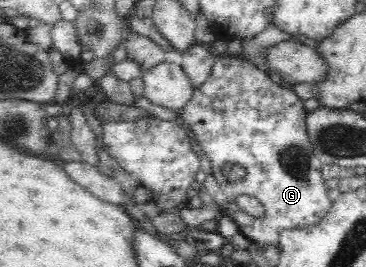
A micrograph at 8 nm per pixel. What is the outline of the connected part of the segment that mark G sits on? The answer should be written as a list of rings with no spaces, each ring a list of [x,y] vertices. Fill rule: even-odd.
[[[227,54],[215,60],[210,77],[193,91],[190,101],[181,111],[184,125],[201,146],[204,157],[211,161],[213,175],[226,195],[227,215],[238,225],[239,233],[261,246],[268,243],[278,245],[281,231],[318,223],[331,206],[320,172],[323,163],[314,155],[308,135],[308,110],[303,101],[304,99],[296,94],[295,87],[282,84],[269,71],[261,71],[250,62],[238,56],[232,58]],[[226,166],[244,168],[244,177],[236,181],[227,179],[223,172]],[[241,195],[250,195],[255,200],[258,207],[255,214],[242,211],[237,206],[236,199]]]

